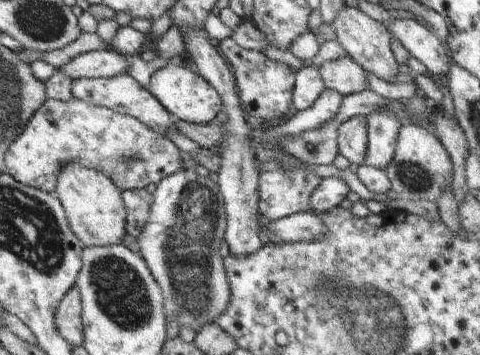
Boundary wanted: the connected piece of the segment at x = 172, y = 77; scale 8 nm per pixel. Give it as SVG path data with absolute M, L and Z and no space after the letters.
M172 61L152 74L148 91L172 114L173 117L196 125L206 125L222 110L219 93L195 71Z

